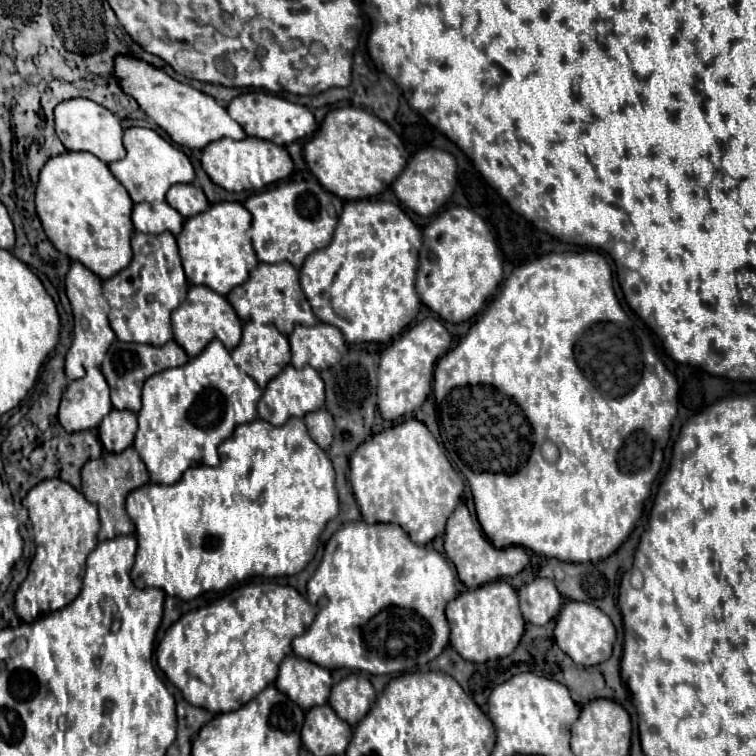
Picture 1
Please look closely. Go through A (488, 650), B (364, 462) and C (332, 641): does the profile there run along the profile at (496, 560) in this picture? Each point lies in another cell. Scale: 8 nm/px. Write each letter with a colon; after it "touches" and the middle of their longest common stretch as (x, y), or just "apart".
A: touches (486, 583)
B: touches (448, 518)
C: touches (451, 565)

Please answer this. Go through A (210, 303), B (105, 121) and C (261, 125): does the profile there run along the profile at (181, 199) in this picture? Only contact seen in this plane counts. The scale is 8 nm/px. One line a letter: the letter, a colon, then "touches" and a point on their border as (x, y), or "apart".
A: apart
B: apart
C: apart

